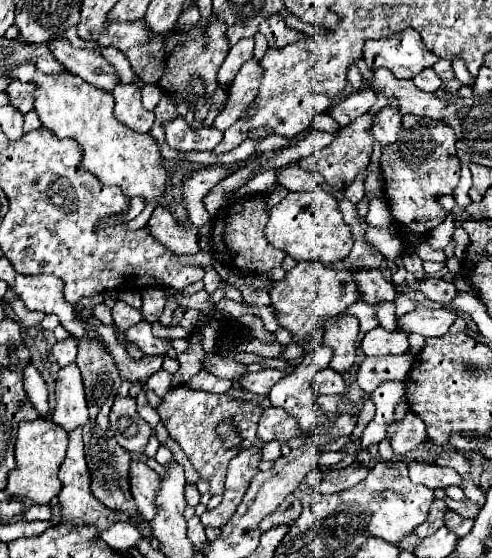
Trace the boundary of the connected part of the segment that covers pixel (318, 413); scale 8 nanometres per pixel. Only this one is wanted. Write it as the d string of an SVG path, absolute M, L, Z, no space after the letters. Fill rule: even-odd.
M320 343L310 355L306 355L306 359L294 369L294 373L288 375L288 377L284 377L282 381L278 381L272 387L270 395L268 395L274 407L282 407L282 409L286 409L290 415L294 415L298 419L298 427L302 429L302 433L314 433L320 427L328 425L328 417L316 405L316 393L312 389L312 377L320 369L326 369L330 365L330 361L332 361L332 349L328 349L328 345L324 345L324 343Z

